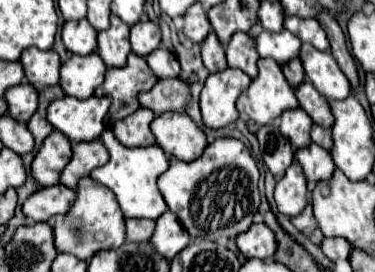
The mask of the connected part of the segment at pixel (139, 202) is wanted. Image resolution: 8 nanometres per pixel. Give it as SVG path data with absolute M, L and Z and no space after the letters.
M103 131L101 133L101 141L107 147L111 159L107 165L97 167L91 173L91 179L101 183L103 187L111 189L117 195L117 201L121 205L121 211L125 217L135 217L135 219L157 219L159 215L163 215L163 211L167 209L167 203L163 199L163 195L157 189L157 177L167 171L169 163L167 163L167 155L159 145L151 145L151 147L135 147L129 149L125 145L121 145L111 131Z

